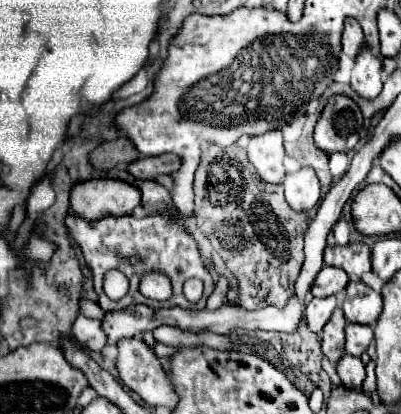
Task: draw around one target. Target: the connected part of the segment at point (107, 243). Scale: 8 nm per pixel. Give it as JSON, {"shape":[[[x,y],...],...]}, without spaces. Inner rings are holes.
{"shape":[[[67,214],[65,216],[65,228],[69,230],[73,240],[81,248],[83,258],[85,258],[87,266],[93,272],[95,292],[99,296],[99,306],[103,310],[119,310],[119,308],[127,308],[131,304],[141,304],[141,302],[147,304],[147,306],[153,306],[153,308],[159,308],[159,306],[161,308],[173,308],[173,306],[205,308],[207,298],[215,290],[213,278],[211,278],[209,270],[205,270],[205,266],[203,266],[203,260],[201,260],[201,254],[199,254],[199,248],[197,248],[197,242],[193,240],[193,236],[187,234],[177,222],[167,220],[161,214],[153,214],[153,216],[145,216],[145,218],[133,218],[133,216],[113,218],[113,216],[107,216],[107,218],[97,220],[97,222],[87,222],[87,220],[83,220],[75,214]],[[135,254],[143,256],[143,262],[137,264],[137,266],[131,266],[129,258],[135,256]],[[111,268],[121,270],[129,278],[129,292],[121,300],[107,298],[105,292],[103,292],[103,286],[101,286],[103,284],[103,274]],[[145,272],[161,272],[171,280],[173,294],[171,294],[169,300],[163,300],[163,302],[151,300],[151,298],[145,298],[139,292],[139,282],[141,282]],[[189,278],[199,278],[205,284],[203,298],[199,302],[189,302],[183,296],[183,282],[189,280]]]}

